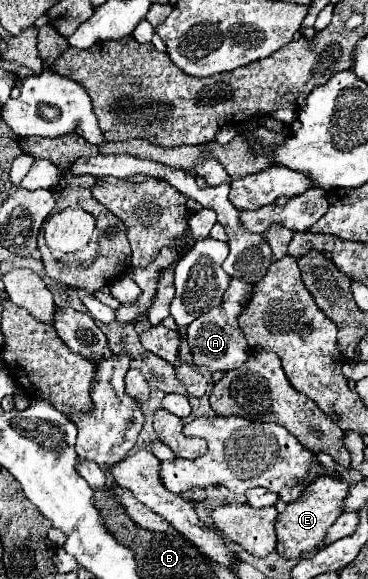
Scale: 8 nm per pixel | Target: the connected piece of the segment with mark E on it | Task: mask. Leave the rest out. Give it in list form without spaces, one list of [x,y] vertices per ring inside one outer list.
[[[317,477],[315,483],[309,485],[309,489],[303,493],[303,497],[295,503],[289,503],[287,509],[277,517],[277,553],[285,559],[299,559],[321,549],[325,543],[325,533],[329,531],[333,521],[343,513],[343,501],[349,495],[349,487],[351,483],[343,477]]]

